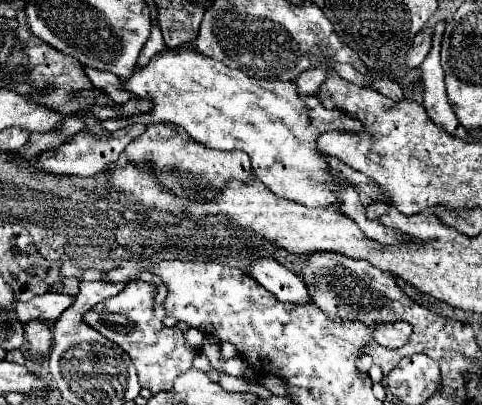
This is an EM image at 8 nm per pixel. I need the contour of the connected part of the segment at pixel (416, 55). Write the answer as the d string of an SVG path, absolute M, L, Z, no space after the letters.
M425 28L415 36L413 46L409 48L407 58L405 58L407 68L417 68L425 60L427 52L429 52L429 46L431 46L431 32L433 32L433 28Z

